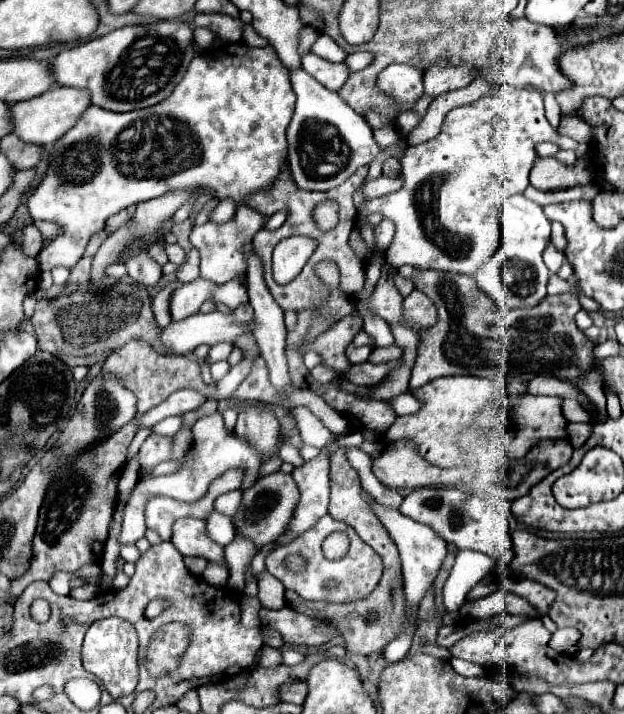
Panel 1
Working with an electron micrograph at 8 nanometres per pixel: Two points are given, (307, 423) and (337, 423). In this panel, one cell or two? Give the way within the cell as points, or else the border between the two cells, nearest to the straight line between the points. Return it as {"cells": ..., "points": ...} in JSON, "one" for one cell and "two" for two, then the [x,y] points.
{"cells":"two","points":[[293,407],[307,407],[334,435]]}

